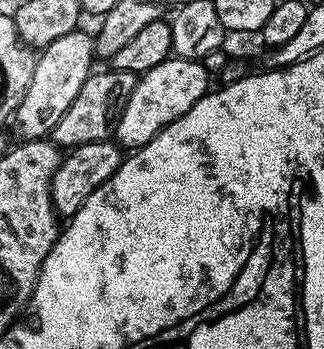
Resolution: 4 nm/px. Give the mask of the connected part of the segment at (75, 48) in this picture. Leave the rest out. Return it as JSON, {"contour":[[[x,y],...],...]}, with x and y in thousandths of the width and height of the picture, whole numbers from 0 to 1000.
{"contour":[[[244,80],[210,103],[185,103],[185,115],[160,115],[160,126],[139,132],[108,163],[99,229],[49,318],[59,398],[142,395],[154,375],[173,367],[185,332],[210,321],[222,287],[235,287],[259,229],[272,229],[293,186],[287,178],[296,178],[296,158],[290,112],[275,95],[265,100],[259,86]]]}

